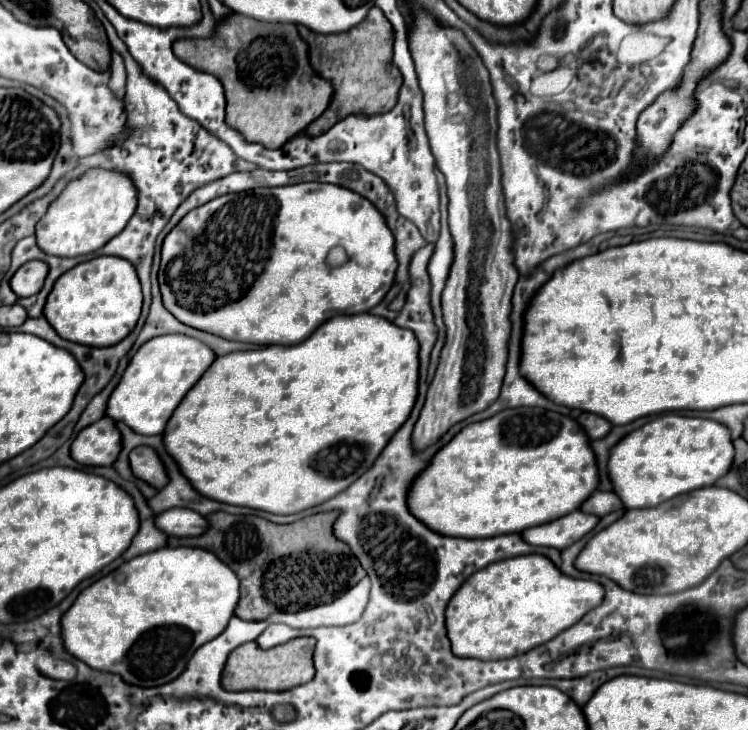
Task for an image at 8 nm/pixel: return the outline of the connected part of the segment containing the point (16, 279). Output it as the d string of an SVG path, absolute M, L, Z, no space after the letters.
M34 259L24 263L16 271L16 275L10 281L10 287L18 297L30 297L42 289L46 275L48 275L48 263Z

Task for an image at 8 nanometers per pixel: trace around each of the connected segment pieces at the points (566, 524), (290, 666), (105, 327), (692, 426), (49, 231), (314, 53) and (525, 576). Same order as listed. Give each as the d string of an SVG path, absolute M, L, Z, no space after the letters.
M574 511L556 521L550 521L550 523L538 525L538 527L530 527L530 529L522 531L522 537L524 537L524 541L528 541L532 545L566 549L576 539L582 539L584 535L588 535L598 525L598 521L600 519L596 515Z
M298 637L266 651L260 649L256 641L244 643L230 653L226 667L222 671L222 687L226 691L246 691L246 689L286 691L296 685L304 685L314 677L314 665L312 665L314 643L316 641L312 637Z
M96 257L72 267L54 283L44 317L66 341L88 347L110 347L120 343L136 327L140 311L142 289L132 263L122 257Z
M662 415L650 423L646 423L642 429L636 429L628 433L610 453L608 471L610 479L614 483L616 495L622 499L626 509L644 509L644 507L656 507L676 495L690 493L694 489L710 487L728 471L728 465L732 465L732 437L730 429L718 421L712 419L700 419L700 417L682 417L682 415Z
M88 169L64 187L64 191L50 203L46 215L38 221L38 247L44 253L58 257L94 253L128 225L132 213L136 213L136 187L130 177L126 173L116 173L116 169Z
M372 7L366 19L346 33L320 35L312 33L302 25L298 27L298 33L308 43L310 65L316 69L318 75L326 77L334 87L334 99L330 101L326 111L304 129L306 135L316 137L326 133L332 125L350 115L380 115L396 105L398 89L402 85L402 75L392 65L394 29L378 7Z
M520 555L512 559L504 559L492 563L470 579L454 593L446 609L446 629L448 639L452 643L452 653L458 657L474 657L474 659L498 659L490 655L504 655L514 657L532 647L538 647L564 629L572 627L584 613L592 611L596 605L604 601L604 587L598 581L590 579L574 579L562 573L548 557L544 555Z

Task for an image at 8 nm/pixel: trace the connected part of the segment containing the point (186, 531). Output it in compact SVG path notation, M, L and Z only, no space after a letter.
M168 509L168 513L156 515L156 527L166 535L176 537L194 537L208 529L208 521L204 515L192 509Z

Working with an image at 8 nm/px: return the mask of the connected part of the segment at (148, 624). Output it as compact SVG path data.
M162 547L126 561L110 575L86 587L62 617L62 639L68 653L92 669L118 673L126 683L156 687L176 679L192 653L218 637L240 599L240 581L224 561L200 547Z

